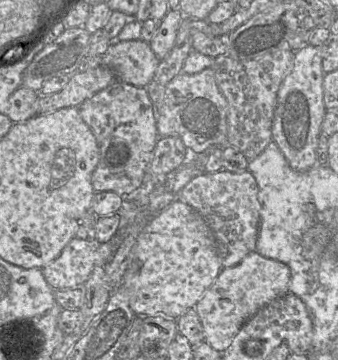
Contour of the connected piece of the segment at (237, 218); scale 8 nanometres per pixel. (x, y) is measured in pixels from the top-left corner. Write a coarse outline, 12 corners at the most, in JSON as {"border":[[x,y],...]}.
{"border":[[248,169],[197,175],[176,195],[205,219],[223,268],[255,251]]}

